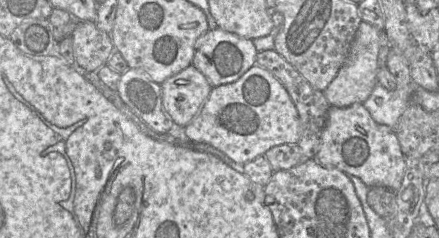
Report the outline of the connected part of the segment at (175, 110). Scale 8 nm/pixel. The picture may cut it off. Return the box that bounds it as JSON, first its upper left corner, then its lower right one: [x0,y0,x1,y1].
[161,64,212,127]

